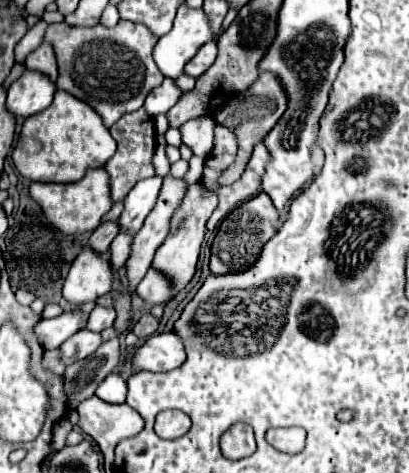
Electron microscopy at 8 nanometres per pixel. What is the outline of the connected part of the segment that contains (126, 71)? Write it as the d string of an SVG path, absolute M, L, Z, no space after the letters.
M120 19L118 25L110 29L102 25L86 29L70 27L62 21L48 25L44 41L54 45L60 73L56 87L88 103L102 117L106 127L112 127L122 115L140 109L146 95L164 81L164 75L152 59L152 49L158 37L154 37L142 23Z

